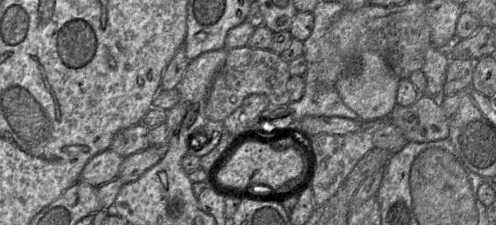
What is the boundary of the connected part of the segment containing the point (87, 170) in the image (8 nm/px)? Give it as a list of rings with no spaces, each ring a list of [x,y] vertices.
[[[107,149],[87,162],[81,172],[80,181],[100,187],[118,177],[123,160],[122,156]]]

